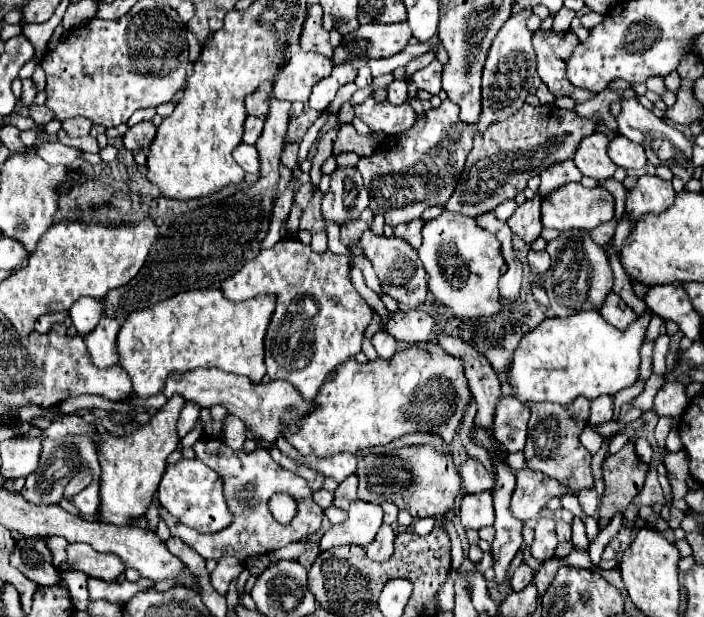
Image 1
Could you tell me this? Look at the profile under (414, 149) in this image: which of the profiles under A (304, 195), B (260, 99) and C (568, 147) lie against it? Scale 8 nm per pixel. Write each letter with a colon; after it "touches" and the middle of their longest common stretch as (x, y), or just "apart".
A: apart
B: apart
C: touches (462, 169)

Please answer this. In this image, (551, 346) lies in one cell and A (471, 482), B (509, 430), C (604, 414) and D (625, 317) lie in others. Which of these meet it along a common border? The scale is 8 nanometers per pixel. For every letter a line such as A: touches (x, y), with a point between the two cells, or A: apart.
A: apart
B: touches (519, 401)
C: touches (602, 395)
D: touches (613, 325)

